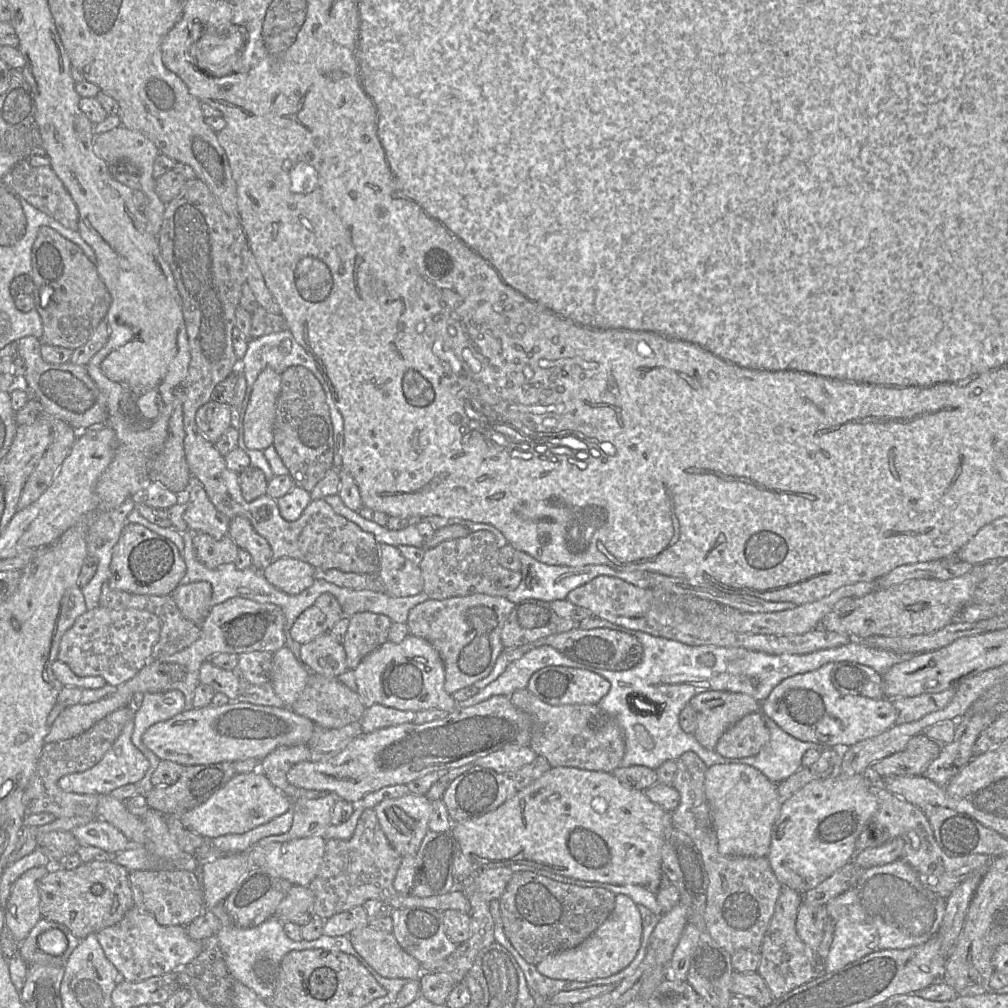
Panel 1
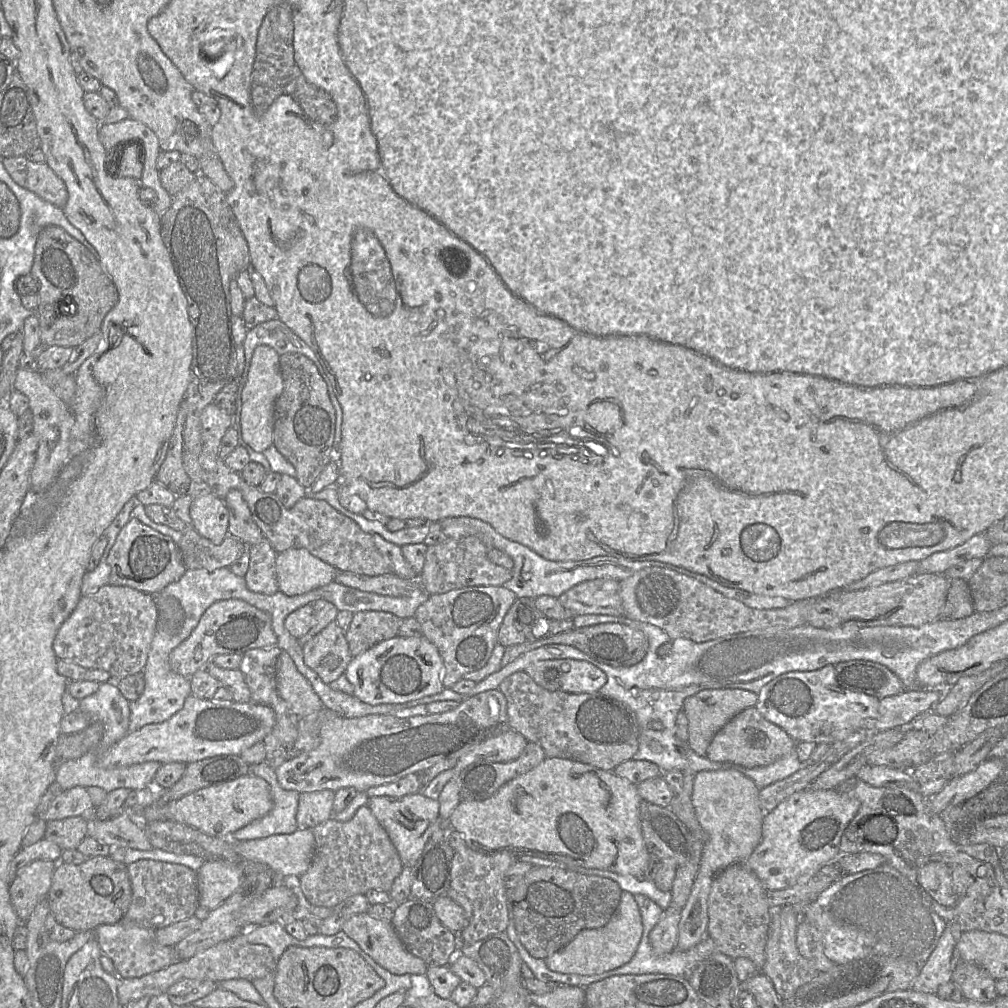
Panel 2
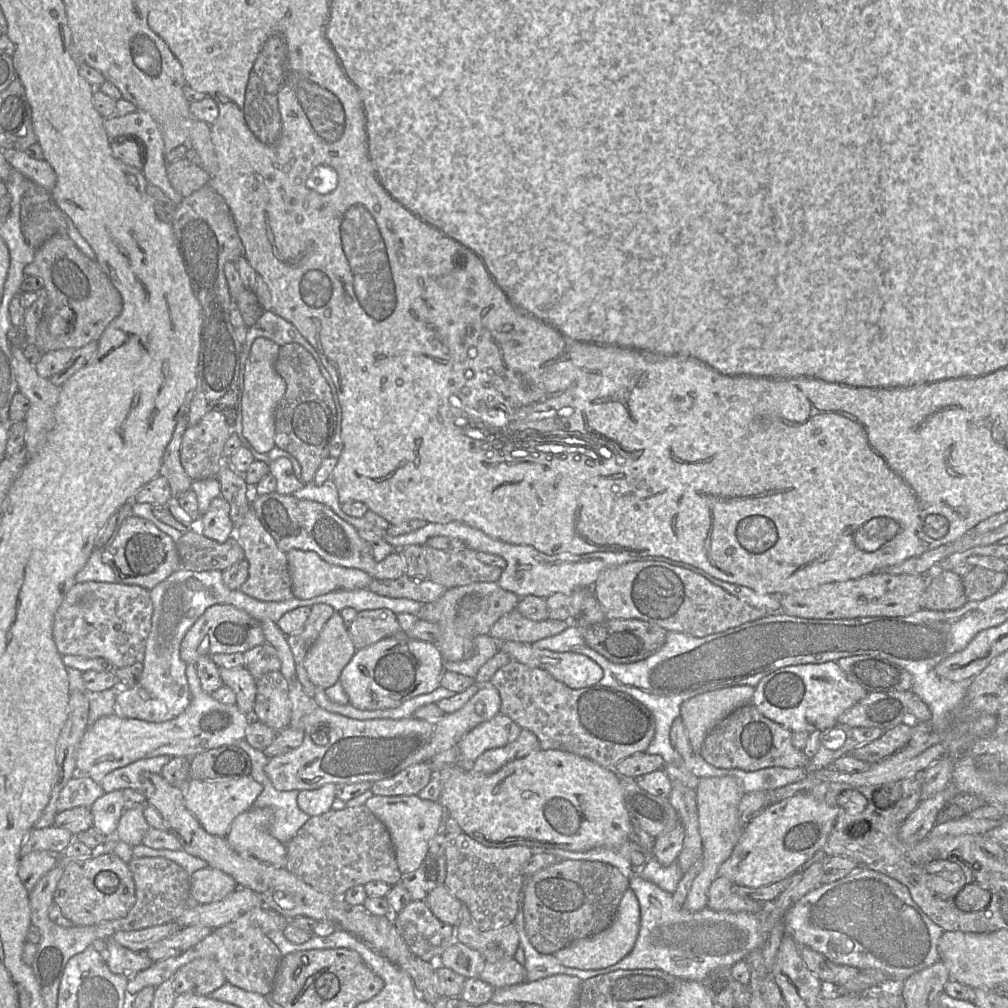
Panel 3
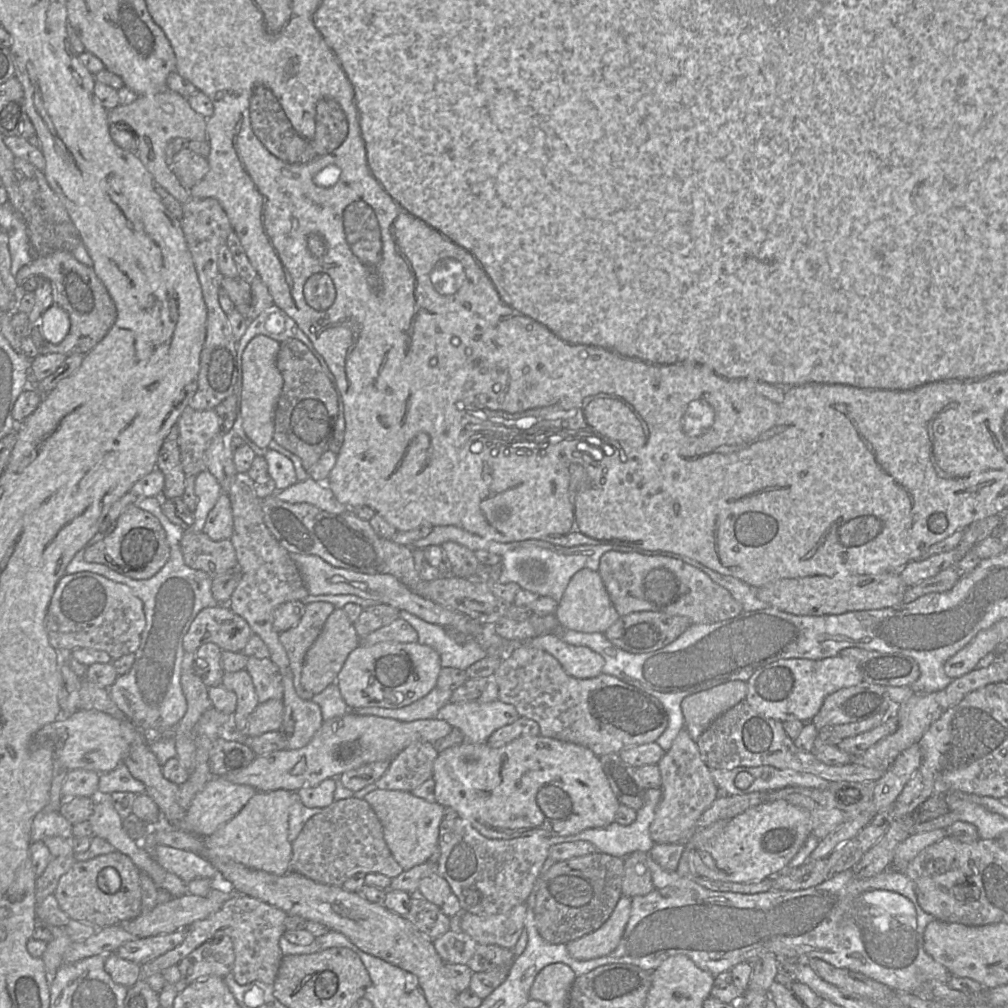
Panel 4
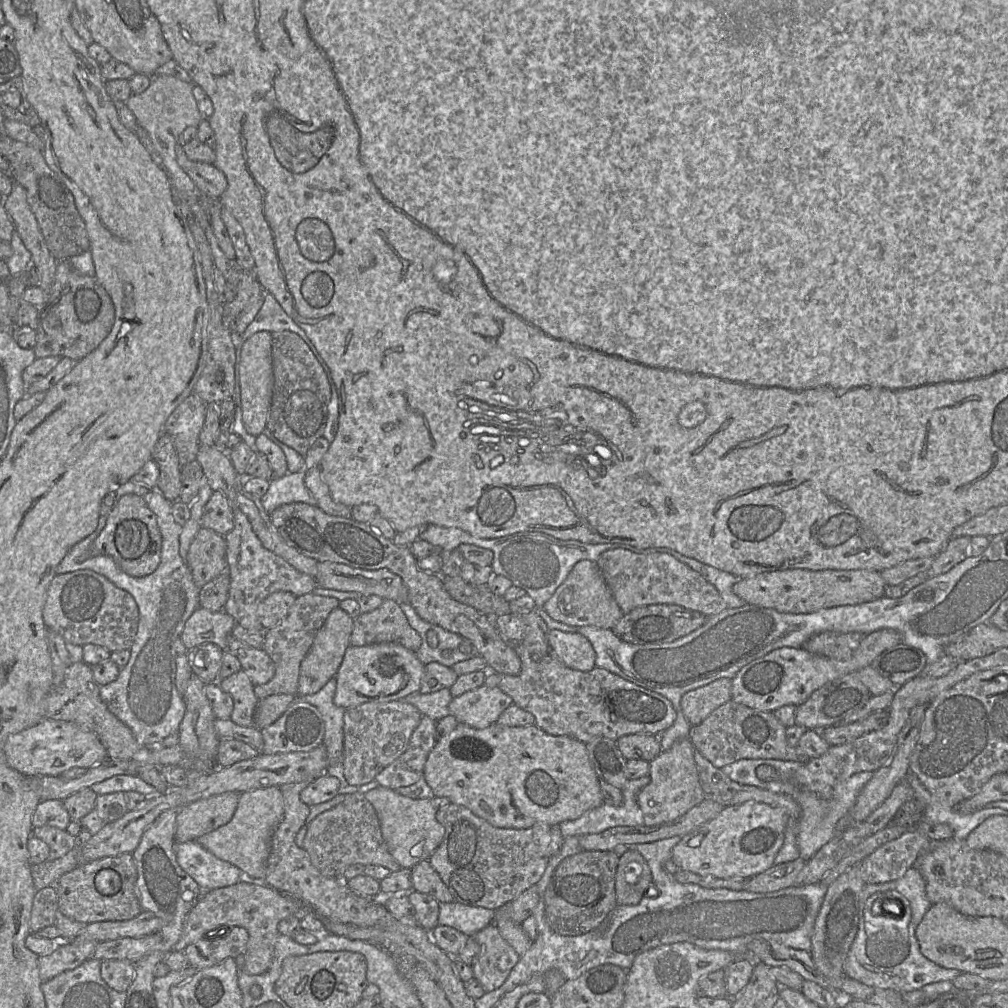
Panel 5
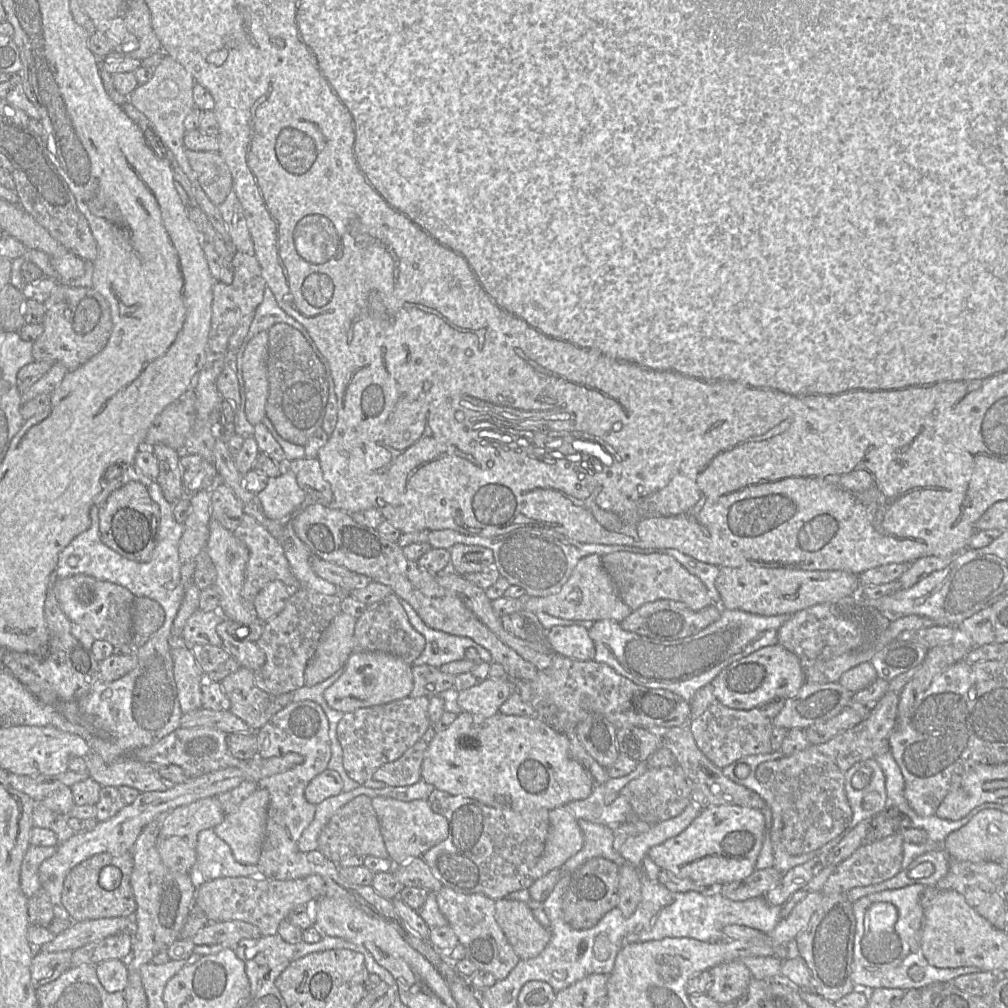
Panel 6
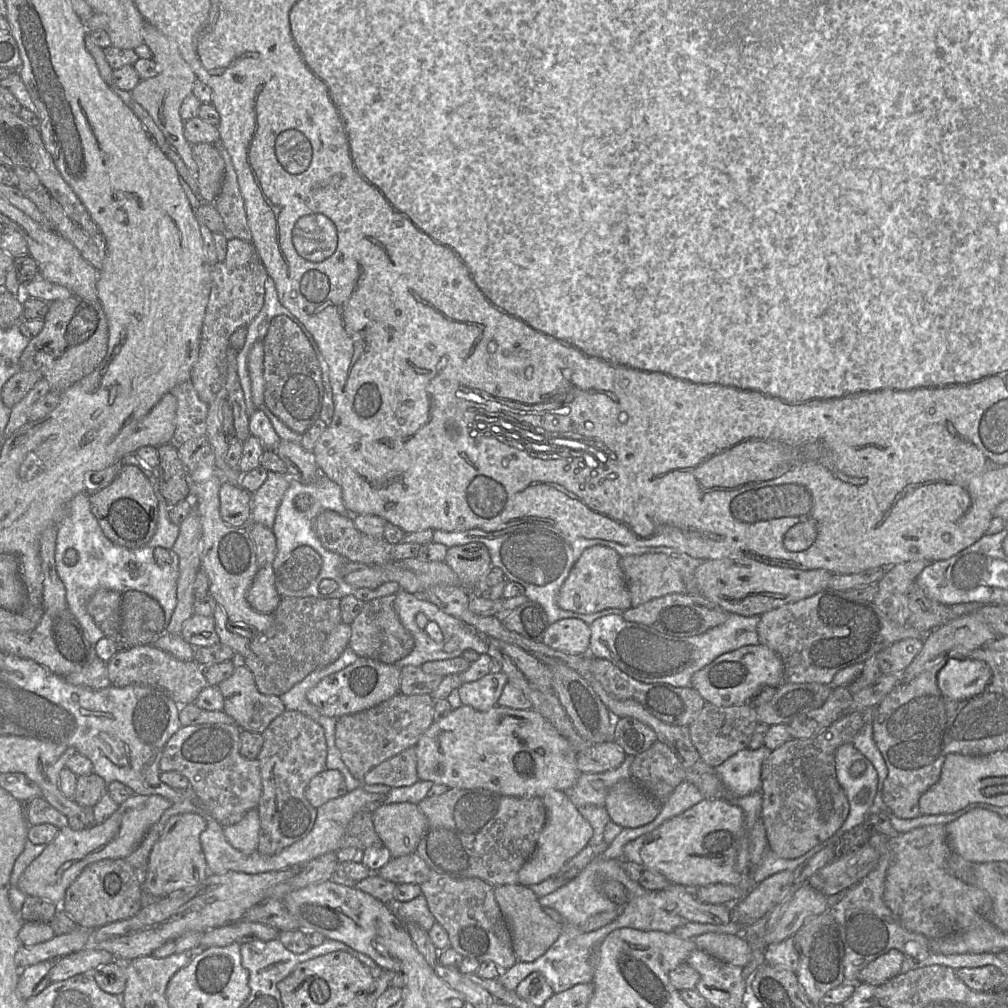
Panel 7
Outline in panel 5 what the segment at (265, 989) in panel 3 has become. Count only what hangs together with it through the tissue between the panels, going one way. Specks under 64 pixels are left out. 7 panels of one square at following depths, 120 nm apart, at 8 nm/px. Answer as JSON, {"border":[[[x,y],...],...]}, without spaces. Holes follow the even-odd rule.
{"border":[[[240,881],[231,886],[203,891],[190,911],[182,935],[173,951],[184,951],[189,945],[215,932],[217,933],[213,937],[221,937],[228,931],[225,928],[242,927],[249,934],[244,954],[245,972],[250,975],[261,975],[271,966],[275,940],[279,936],[279,922],[304,911],[311,910],[296,898],[283,894],[261,881]]]}

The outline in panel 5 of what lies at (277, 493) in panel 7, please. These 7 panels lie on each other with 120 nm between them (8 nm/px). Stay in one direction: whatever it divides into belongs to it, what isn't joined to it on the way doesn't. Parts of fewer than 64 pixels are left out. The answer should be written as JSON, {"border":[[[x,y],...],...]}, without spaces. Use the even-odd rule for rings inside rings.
{"border":[[[304,471],[288,472],[280,478],[271,479],[267,492],[260,500],[268,514],[284,504],[303,502],[316,505],[316,500],[305,486]]]}

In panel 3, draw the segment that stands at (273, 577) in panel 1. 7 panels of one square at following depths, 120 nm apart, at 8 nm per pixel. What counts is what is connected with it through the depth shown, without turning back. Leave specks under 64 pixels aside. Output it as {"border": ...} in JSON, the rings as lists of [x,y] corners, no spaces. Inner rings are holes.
{"border":[[[287,552],[292,593],[307,600],[336,590],[367,589],[373,578],[362,570],[330,565],[316,552]]]}

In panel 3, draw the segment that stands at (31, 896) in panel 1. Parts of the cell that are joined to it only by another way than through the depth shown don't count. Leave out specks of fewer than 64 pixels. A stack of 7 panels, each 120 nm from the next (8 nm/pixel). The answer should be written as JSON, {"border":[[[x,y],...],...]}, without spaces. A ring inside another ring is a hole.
{"border":[[[33,851],[20,858],[18,876],[28,893],[60,859],[61,857],[47,851]]]}

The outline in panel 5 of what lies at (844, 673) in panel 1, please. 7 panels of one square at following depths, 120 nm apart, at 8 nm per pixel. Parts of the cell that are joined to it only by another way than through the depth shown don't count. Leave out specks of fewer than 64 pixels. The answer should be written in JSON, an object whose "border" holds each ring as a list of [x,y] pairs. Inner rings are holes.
{"border":[[[902,642],[883,651],[870,664],[896,686],[920,676],[926,665],[927,658],[920,649]]]}

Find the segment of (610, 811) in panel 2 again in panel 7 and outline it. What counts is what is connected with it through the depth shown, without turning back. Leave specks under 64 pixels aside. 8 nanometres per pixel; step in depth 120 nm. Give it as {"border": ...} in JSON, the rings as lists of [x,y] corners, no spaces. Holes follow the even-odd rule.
{"border":[[[497,704],[486,711],[479,711],[469,705],[461,705],[444,718],[434,721],[420,737],[415,749],[418,779],[449,788],[486,788],[508,796],[543,798],[549,790],[564,791],[576,785],[581,774],[577,753],[571,744],[533,708],[515,709]]]}

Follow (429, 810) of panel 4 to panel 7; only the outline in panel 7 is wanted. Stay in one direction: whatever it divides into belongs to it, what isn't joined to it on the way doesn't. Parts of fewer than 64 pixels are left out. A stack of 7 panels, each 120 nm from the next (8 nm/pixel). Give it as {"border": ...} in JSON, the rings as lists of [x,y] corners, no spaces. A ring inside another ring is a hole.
{"border":[[[413,803],[383,805],[372,812],[372,821],[392,858],[414,853],[427,826],[426,817]]]}

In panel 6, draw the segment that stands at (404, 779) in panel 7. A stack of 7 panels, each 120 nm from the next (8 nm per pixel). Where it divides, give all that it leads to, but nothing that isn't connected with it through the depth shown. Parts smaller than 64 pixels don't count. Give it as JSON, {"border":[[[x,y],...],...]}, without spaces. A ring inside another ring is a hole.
{"border":[[[428,738],[418,740],[400,758],[379,767],[371,779],[390,787],[417,783],[421,779],[421,765],[427,747]]]}

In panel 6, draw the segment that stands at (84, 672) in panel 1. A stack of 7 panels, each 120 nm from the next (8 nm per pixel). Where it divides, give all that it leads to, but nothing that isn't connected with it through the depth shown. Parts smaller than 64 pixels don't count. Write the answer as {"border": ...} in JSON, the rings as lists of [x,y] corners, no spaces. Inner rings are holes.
{"border":[[[77,574],[57,579],[55,595],[70,622],[83,627],[95,640],[105,640],[114,647],[131,644],[132,607],[135,596],[127,588],[84,574]]]}

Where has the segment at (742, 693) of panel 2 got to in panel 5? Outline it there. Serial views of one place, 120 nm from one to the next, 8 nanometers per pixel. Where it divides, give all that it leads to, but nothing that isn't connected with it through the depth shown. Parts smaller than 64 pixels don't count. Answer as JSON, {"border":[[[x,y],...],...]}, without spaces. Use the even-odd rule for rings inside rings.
{"border":[[[721,678],[687,692],[681,699],[682,712],[687,721],[698,725],[715,709],[732,698],[732,680]]]}

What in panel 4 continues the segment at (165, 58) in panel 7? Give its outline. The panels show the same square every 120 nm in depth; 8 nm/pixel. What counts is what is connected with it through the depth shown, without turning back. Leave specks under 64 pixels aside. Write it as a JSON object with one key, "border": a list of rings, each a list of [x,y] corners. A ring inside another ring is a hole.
{"border":[[[170,89],[148,95],[138,95],[138,98],[128,105],[119,105],[108,111],[108,123],[123,122],[137,134],[138,149],[135,152],[151,173],[156,185],[168,191],[181,204],[190,198],[190,190],[186,189],[169,167],[166,160],[166,149],[176,138],[192,140],[207,140],[207,119],[191,108],[188,99]]]}

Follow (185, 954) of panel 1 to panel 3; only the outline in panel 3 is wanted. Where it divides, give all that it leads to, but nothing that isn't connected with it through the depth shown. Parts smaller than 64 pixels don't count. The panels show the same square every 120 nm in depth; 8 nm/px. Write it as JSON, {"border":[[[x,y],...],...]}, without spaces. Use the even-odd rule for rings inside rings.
{"border":[[[112,938],[104,940],[106,956],[105,963],[110,971],[127,980],[132,979],[137,973],[149,968],[153,961],[145,951],[132,951]]]}

